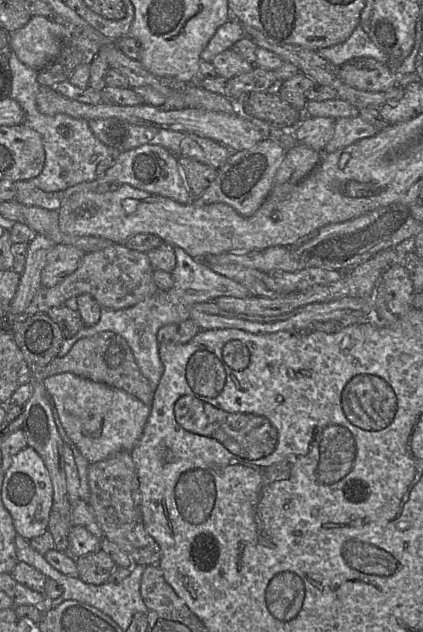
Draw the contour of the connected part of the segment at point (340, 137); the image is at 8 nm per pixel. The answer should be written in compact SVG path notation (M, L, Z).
M360 115L339 118L335 123L334 135L326 145L324 153L342 149L360 139L374 136L378 132L378 128L365 121Z

